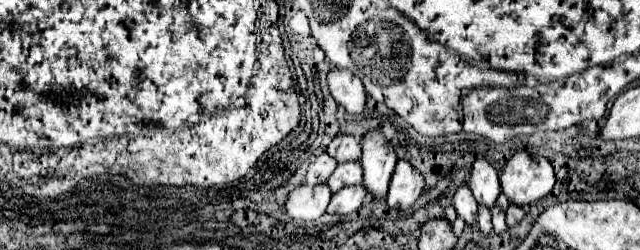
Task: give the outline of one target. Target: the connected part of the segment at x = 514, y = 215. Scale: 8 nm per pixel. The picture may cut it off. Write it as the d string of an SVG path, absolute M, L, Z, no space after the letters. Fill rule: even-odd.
M509 204L509 208L505 210L505 216L507 216L507 226L515 226L525 216L525 210L521 206Z

